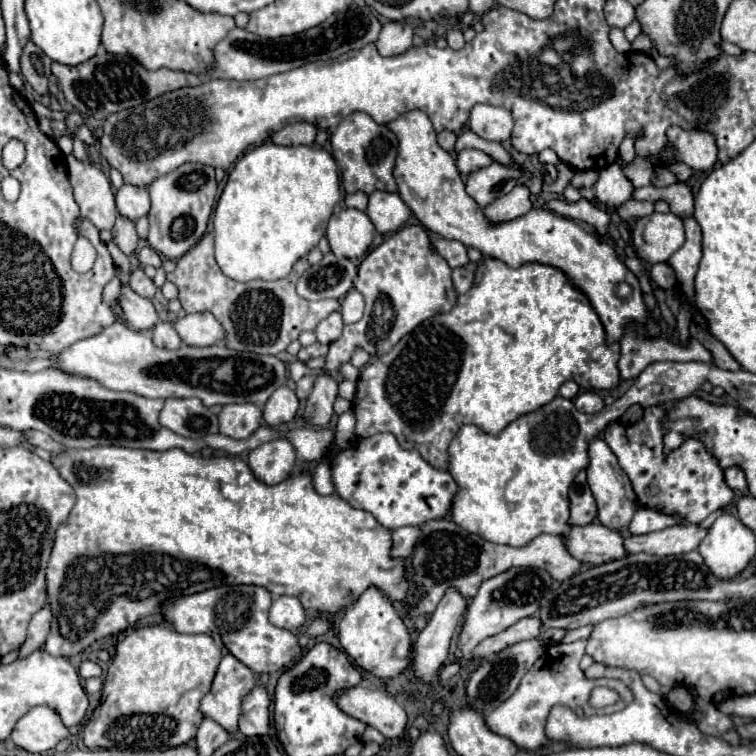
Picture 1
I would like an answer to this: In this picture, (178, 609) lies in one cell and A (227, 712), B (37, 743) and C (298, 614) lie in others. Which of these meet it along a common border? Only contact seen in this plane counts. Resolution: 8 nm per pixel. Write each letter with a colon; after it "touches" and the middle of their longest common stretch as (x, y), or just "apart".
A: touches (242, 662)
B: apart
C: touches (273, 623)

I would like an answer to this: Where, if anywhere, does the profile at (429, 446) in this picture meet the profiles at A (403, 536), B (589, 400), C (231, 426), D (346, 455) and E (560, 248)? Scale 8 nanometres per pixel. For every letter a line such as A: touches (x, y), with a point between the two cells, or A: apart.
A: apart
B: touches (591, 390)
C: apart
D: touches (404, 447)
E: touches (570, 281)

